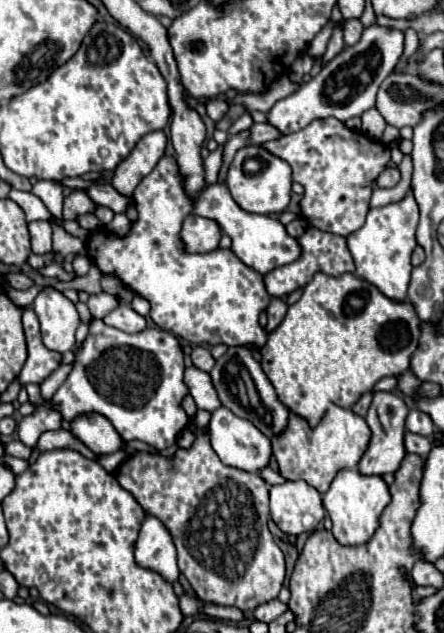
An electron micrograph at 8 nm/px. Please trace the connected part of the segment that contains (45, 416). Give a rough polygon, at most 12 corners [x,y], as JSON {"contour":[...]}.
{"contour":[[28,384],[34,414],[18,424],[18,438],[32,448],[42,432],[58,430],[62,416]]}

